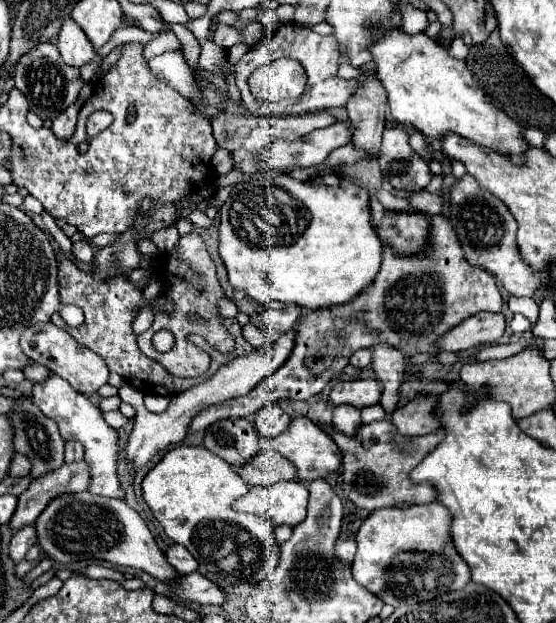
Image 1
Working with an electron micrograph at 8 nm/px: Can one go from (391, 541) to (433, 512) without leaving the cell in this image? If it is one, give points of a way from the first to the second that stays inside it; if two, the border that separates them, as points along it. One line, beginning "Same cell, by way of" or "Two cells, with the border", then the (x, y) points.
Same cell, by way of (417, 532)

